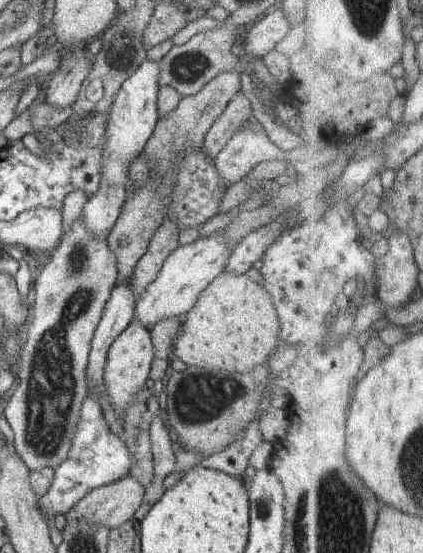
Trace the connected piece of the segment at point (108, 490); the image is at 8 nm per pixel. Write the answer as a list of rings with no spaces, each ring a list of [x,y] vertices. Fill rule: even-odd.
[[[130,474],[125,478],[94,488],[89,491],[67,514],[67,520],[79,517],[109,526],[111,529],[128,522],[143,502],[146,488]]]

